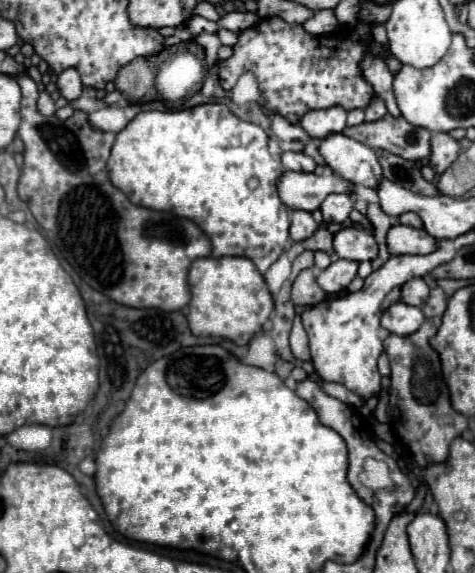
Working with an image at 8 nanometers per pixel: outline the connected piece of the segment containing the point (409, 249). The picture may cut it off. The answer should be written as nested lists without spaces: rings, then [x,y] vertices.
[[[395,224],[387,232],[389,254],[429,254],[435,250],[435,238],[425,230]]]

